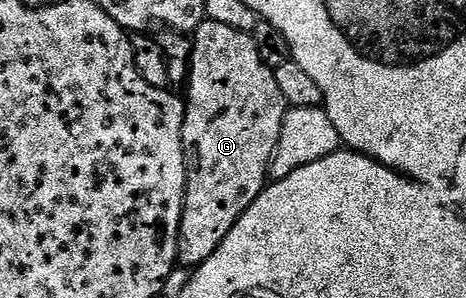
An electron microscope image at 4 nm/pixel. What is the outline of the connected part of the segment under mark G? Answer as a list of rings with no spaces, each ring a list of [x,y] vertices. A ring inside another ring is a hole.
[[[204,19],[203,23],[195,27],[191,41],[191,73],[187,75],[187,83],[185,85],[185,107],[187,113],[183,119],[183,153],[187,159],[187,185],[185,186],[185,198],[183,199],[183,209],[181,210],[181,222],[179,223],[179,258],[178,263],[183,264],[188,270],[194,270],[200,264],[204,264],[206,260],[213,254],[213,250],[217,250],[217,246],[221,246],[221,242],[225,242],[225,234],[229,234],[229,230],[233,230],[235,223],[241,218],[241,214],[245,210],[249,210],[249,206],[253,206],[253,202],[263,193],[263,189],[269,183],[269,173],[271,171],[271,159],[277,150],[277,142],[281,134],[281,126],[283,119],[287,113],[289,105],[285,102],[285,98],[281,94],[281,89],[277,87],[277,78],[275,70],[269,66],[265,66],[265,62],[261,62],[261,54],[257,54],[257,46],[253,42],[250,32],[242,32],[241,30],[233,30],[233,26],[221,26],[221,22],[213,22]]]

